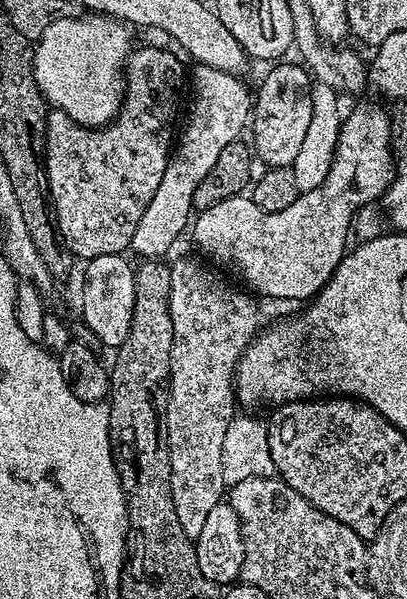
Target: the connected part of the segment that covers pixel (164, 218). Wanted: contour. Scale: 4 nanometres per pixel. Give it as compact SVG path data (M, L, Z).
M203 65L195 69L197 71L190 75L190 87L192 83L196 90L192 116L184 127L184 136L181 139L179 136L171 152L166 173L162 173L162 182L158 184L150 205L146 205L146 213L142 213L142 221L138 221L138 229L132 238L131 250L137 251L144 261L164 257L160 255L166 254L175 245L176 238L189 230L194 215L194 189L198 189L198 185L202 185L202 177L214 169L214 161L218 161L222 149L237 142L250 123L254 95L250 87L248 91L247 85L240 80L239 74Z

